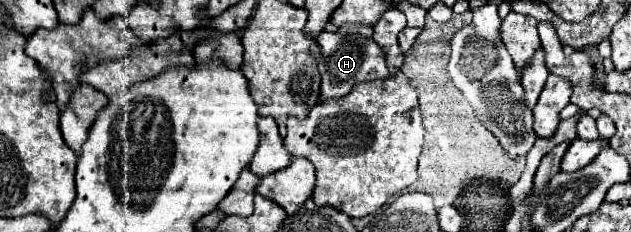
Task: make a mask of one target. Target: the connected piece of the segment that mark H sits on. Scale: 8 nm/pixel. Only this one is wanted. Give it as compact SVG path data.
M320 33L316 37L318 45L320 45L320 77L322 77L322 87L320 87L320 101L324 99L338 99L348 95L354 85L358 83L370 83L370 81L378 81L378 79L386 79L388 75L388 67L384 61L384 53L382 49L376 45L374 39L366 39L360 35L342 35L342 33Z

